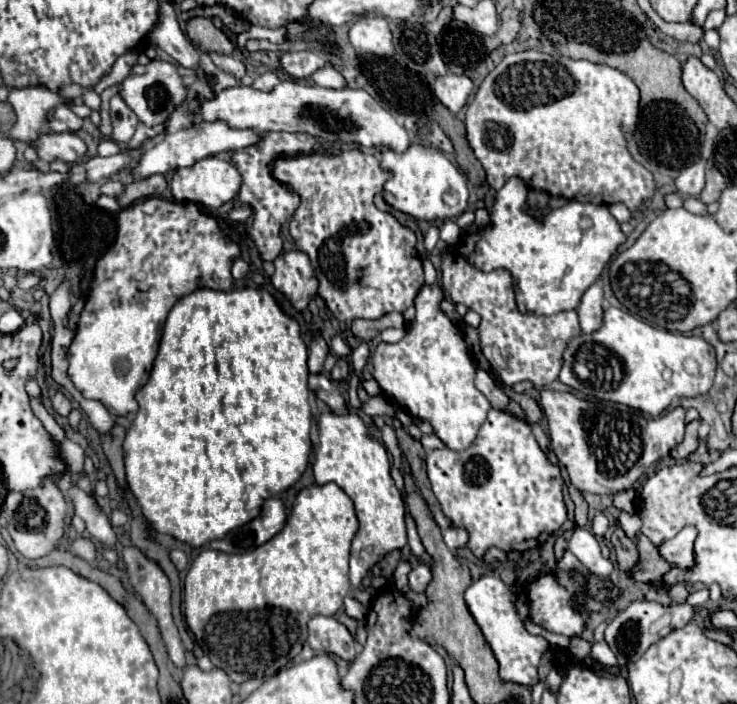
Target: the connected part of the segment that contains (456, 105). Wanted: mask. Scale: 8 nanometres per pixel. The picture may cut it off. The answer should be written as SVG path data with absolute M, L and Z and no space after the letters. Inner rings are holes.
M448 73L448 75L436 77L436 83L434 83L434 95L452 113L458 113L466 105L470 91L472 91L472 81L464 75Z

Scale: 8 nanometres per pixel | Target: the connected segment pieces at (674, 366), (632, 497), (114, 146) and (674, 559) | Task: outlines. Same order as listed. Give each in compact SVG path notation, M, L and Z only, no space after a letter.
M608 307L598 331L590 335L582 333L568 343L558 379L588 397L660 415L676 397L706 393L714 381L714 373L714 349L702 337L652 327L618 307Z
M628 489L617 493L613 499L613 505L626 512L634 512L637 506L637 493L634 489Z
M103 139L97 147L98 155L108 157L120 151L118 144L111 139Z
M684 527L674 539L670 539L658 547L662 559L666 559L668 563L674 563L678 567L690 567L694 563L694 557L692 557L694 537L696 537L696 529Z

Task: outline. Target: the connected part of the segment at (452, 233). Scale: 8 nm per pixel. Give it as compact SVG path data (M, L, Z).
M446 219L440 227L440 239L448 241L446 245L456 245L460 241L460 229L452 219Z

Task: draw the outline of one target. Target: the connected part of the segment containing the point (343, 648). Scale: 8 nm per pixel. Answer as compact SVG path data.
M316 615L308 623L308 645L316 653L334 653L344 661L354 659L354 639L334 617Z

